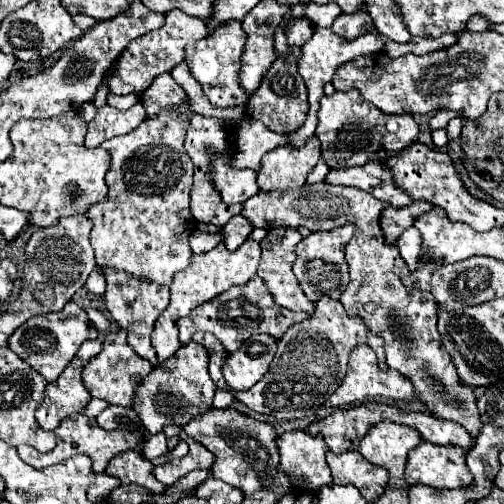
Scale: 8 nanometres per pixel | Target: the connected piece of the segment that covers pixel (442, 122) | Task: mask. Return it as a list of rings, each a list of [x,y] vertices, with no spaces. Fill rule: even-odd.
[[[439,110],[439,112],[429,120],[429,130],[445,128],[447,122],[449,122],[451,118],[457,118],[457,116],[459,116],[459,114],[453,114],[453,112],[449,112],[449,110]]]

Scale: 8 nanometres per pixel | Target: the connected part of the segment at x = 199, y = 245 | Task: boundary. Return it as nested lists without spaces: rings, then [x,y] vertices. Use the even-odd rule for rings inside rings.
[[[193,232],[189,238],[189,246],[193,250],[193,254],[203,254],[213,250],[213,246],[217,246],[223,240],[221,232],[209,234],[209,232]]]

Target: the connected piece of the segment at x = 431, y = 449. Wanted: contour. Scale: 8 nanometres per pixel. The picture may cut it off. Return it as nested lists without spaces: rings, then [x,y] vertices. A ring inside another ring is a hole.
[[[421,442],[409,452],[405,480],[411,486],[425,484],[435,490],[451,490],[469,486],[473,474],[465,464],[465,450]]]

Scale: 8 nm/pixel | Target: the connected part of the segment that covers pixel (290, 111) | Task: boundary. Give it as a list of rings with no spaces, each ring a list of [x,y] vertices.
[[[279,58],[275,60],[269,70],[265,72],[265,78],[261,80],[259,88],[251,94],[253,98],[247,104],[247,114],[255,120],[261,120],[269,130],[287,134],[293,132],[305,122],[307,116],[307,88],[305,82],[297,70],[297,60],[293,58]]]

